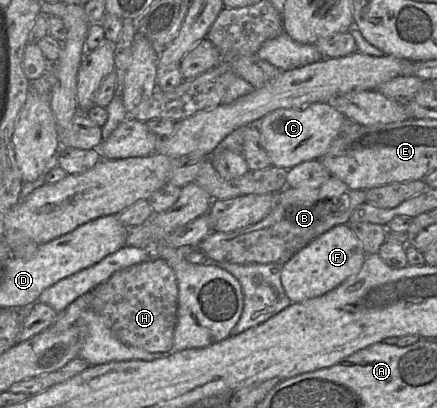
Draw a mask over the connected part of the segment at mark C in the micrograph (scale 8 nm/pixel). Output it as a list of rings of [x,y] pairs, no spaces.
[[[318,102],[302,108],[277,109],[262,117],[256,126],[263,137],[264,146],[272,165],[290,170],[303,162],[320,160],[327,153],[332,142],[340,136],[340,129],[344,120],[344,115],[327,102]]]

